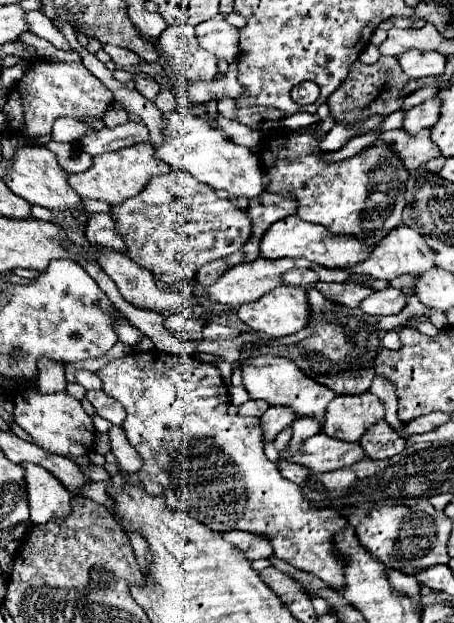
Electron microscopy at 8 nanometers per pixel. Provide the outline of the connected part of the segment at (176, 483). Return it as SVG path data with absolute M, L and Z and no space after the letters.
M151 351L147 353L127 353L125 357L119 357L115 361L111 361L107 367L99 369L97 375L101 377L103 381L103 391L117 399L123 407L125 407L125 421L123 421L123 431L129 439L129 443L139 451L139 455L143 457L143 469L139 471L139 479L141 479L141 487L149 493L149 495L163 495L165 497L165 503L169 509L179 509L179 511L185 511L189 513L191 517L199 519L203 525L211 527L211 529L217 529L219 533L227 533L227 531L247 531L247 533L253 533L253 535L261 535L265 539L271 541L273 545L273 555L279 557L281 561L287 561L289 565L293 565L295 569L299 571L307 571L315 577L319 577L325 585L333 587L333 589L339 589L339 585L343 585L345 577L343 577L343 559L335 553L335 547L333 547L333 535L343 529L347 525L347 519L341 517L337 511L333 509L315 509L313 503L305 501L303 495L301 495L301 487L283 479L277 465L271 463L265 453L263 453L263 429L261 429L261 421L255 419L255 417L239 417L239 415L229 415L227 413L227 405L229 405L229 395L227 395L227 387L223 383L223 377L221 377L221 371L213 365L213 363L203 363L195 357L177 357L177 355L165 355L163 353L163 361L157 357L151 357Z

